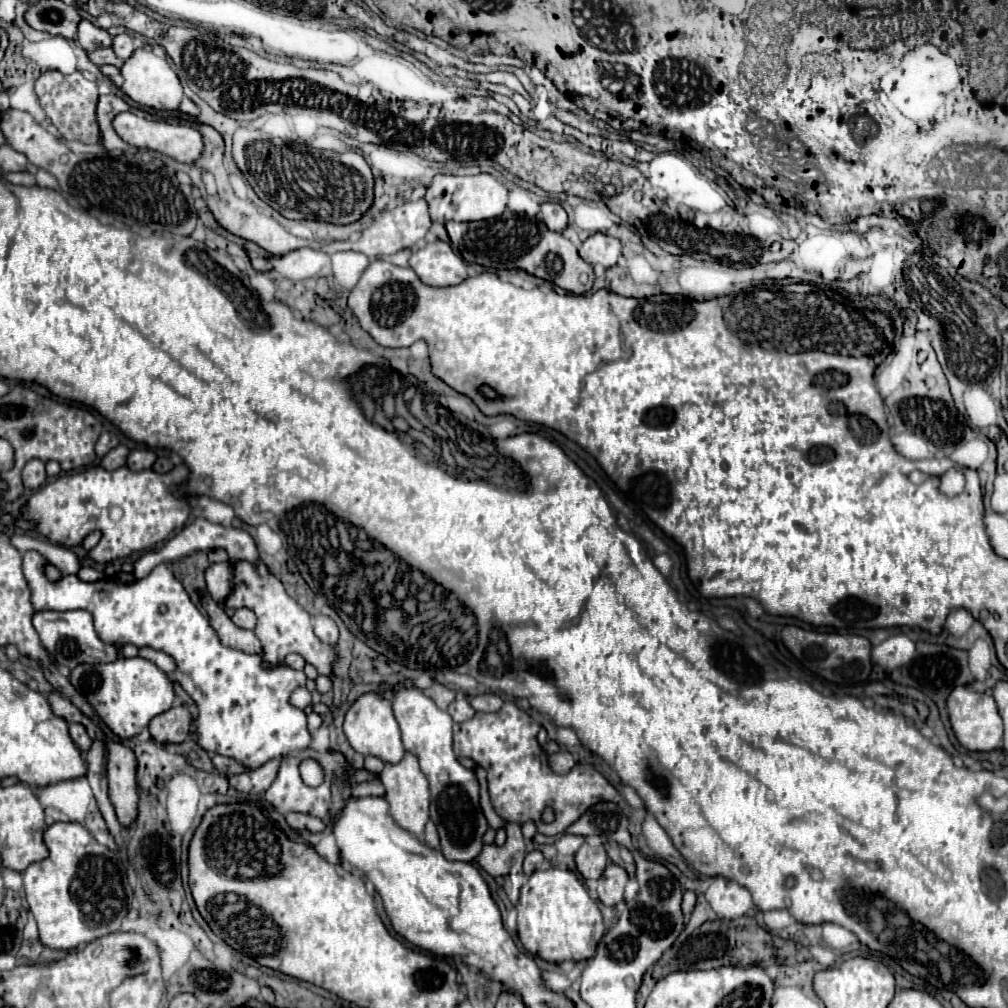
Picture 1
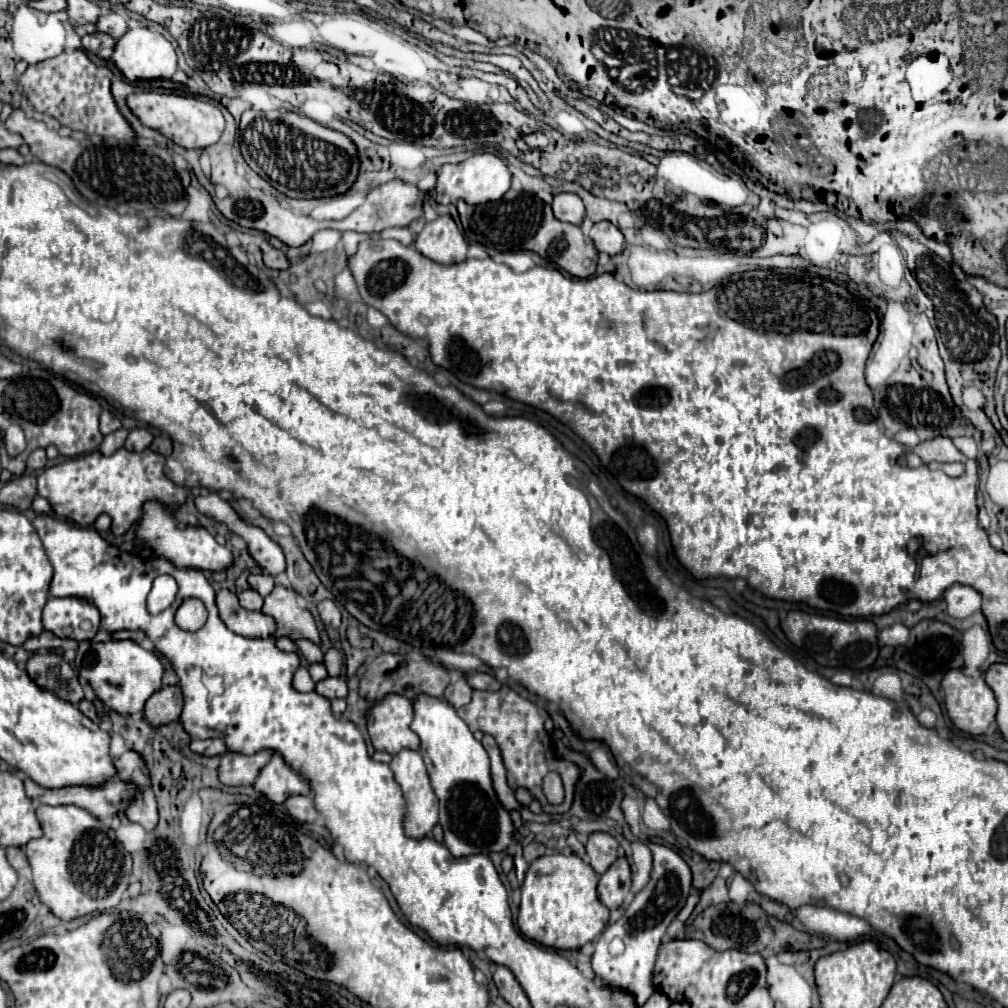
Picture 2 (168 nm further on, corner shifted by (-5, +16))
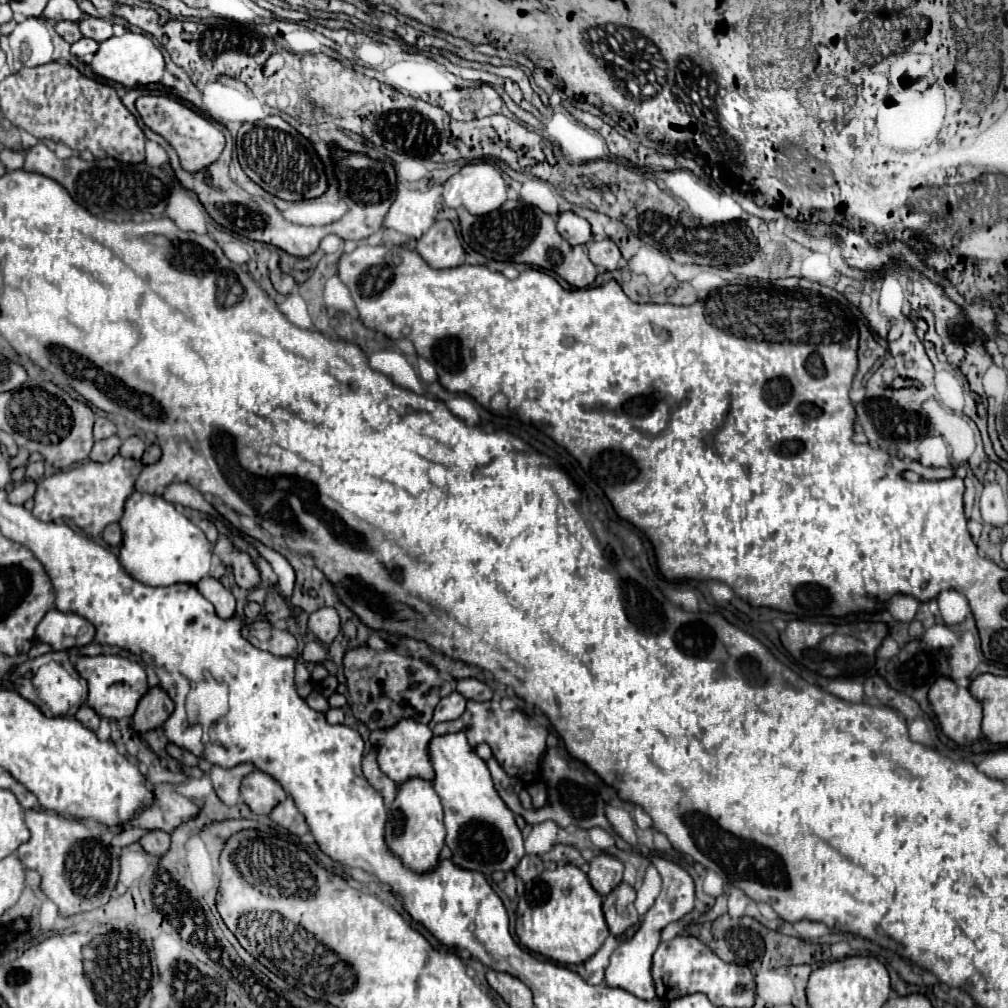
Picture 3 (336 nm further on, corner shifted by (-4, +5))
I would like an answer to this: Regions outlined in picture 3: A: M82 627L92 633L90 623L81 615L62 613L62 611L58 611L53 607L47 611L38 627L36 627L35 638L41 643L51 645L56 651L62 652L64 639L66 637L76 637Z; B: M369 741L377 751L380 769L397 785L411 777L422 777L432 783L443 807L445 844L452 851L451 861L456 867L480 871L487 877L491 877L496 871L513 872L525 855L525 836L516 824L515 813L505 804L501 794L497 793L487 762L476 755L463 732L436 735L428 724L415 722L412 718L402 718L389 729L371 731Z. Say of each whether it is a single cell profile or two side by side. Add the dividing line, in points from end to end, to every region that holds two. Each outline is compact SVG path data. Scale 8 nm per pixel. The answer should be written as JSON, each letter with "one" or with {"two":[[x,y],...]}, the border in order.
{"A":"one","B":{"two":[[433,733],[426,747],[429,762],[434,773],[431,781]]}}

